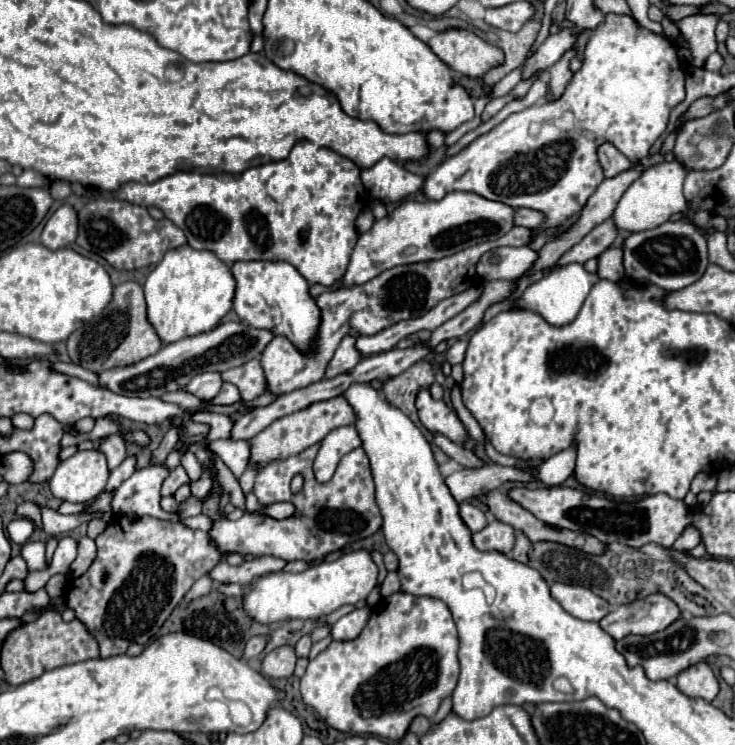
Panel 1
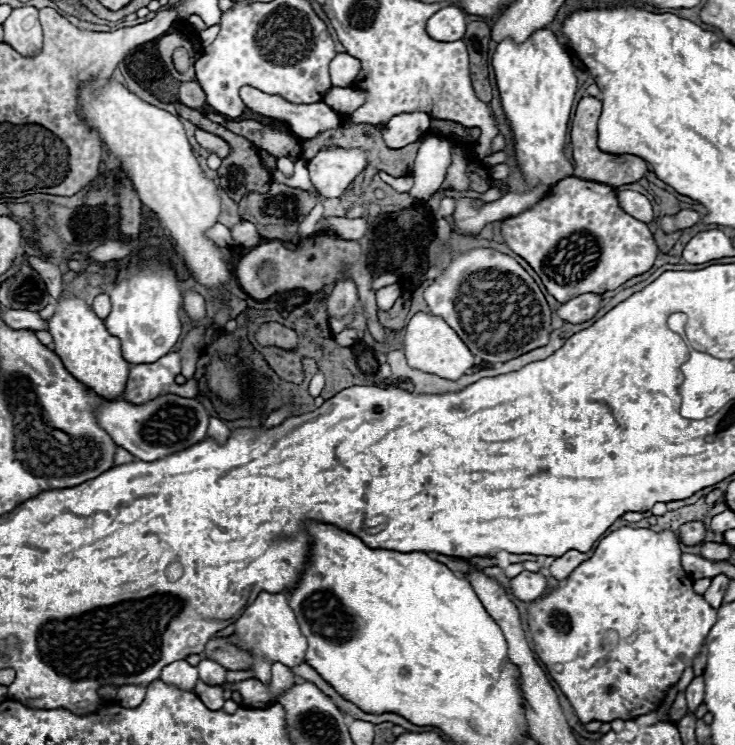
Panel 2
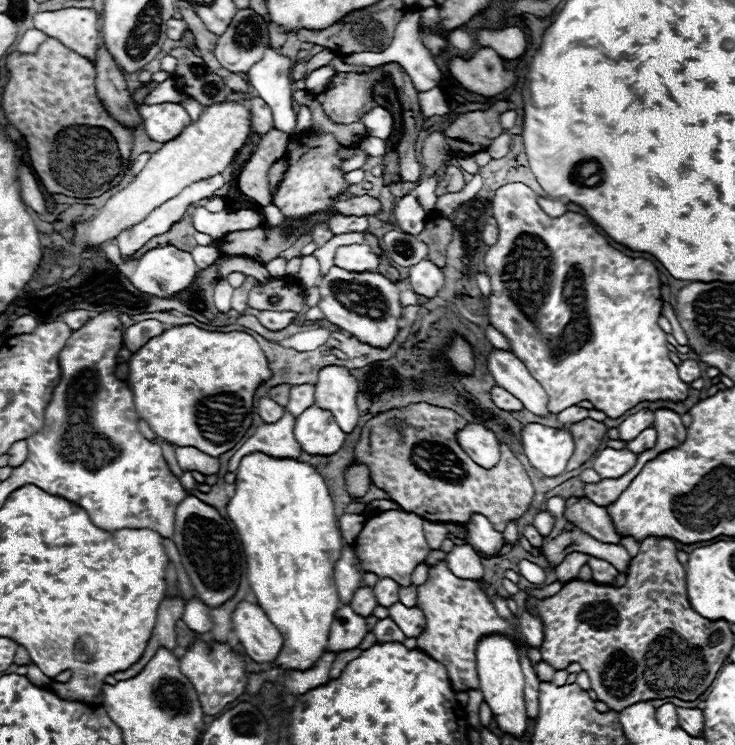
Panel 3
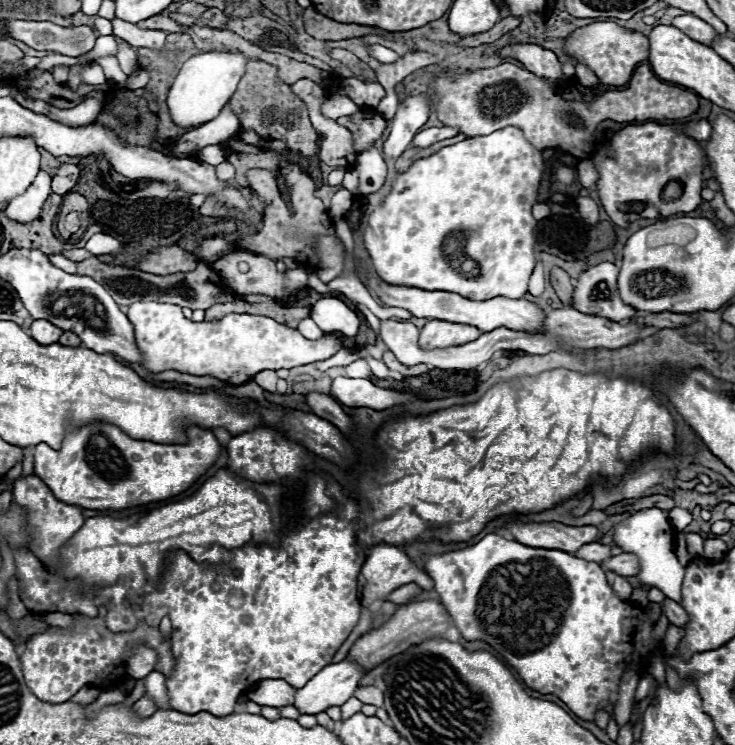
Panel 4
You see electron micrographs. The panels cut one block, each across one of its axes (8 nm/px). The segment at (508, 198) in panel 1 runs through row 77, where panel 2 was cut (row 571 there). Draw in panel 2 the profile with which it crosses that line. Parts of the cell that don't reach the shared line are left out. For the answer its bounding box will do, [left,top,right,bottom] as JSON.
[528,526,716,724]

